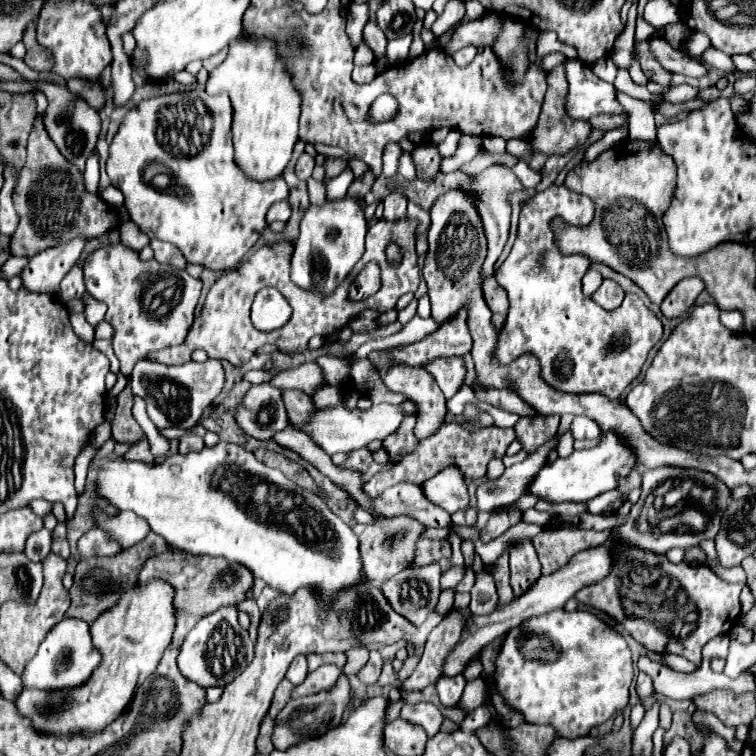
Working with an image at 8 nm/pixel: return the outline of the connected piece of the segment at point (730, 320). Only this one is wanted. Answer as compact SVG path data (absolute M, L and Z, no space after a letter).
M738 310L722 311L722 313L720 313L720 323L722 323L726 329L730 329L730 331L740 331L743 330L744 318Z

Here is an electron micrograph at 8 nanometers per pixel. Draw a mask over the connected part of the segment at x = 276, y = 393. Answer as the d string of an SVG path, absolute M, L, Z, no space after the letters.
M252 385L236 407L234 419L246 435L260 441L272 441L274 435L288 425L280 389L272 385Z

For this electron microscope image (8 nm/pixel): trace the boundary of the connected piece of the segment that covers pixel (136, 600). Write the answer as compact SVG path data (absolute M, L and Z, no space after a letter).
M152 579L144 587L136 583L122 591L120 599L98 615L92 623L92 641L100 647L104 663L94 671L92 679L76 691L22 691L16 707L28 715L40 731L98 731L112 723L130 703L138 679L140 683L156 671L162 653L172 641L178 613L174 609L174 589L164 579Z

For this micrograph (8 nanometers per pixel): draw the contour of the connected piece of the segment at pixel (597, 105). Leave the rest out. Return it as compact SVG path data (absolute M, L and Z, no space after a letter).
M564 61L570 93L566 111L576 119L590 119L594 115L626 115L616 99L612 83L598 79L582 61Z

